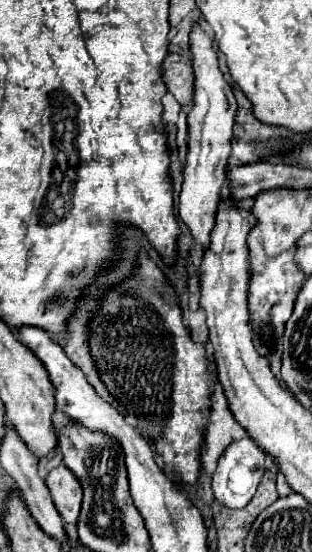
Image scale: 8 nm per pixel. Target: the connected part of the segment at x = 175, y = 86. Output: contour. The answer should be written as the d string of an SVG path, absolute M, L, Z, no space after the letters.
M168 53L164 59L164 83L168 91L176 97L176 101L182 107L188 107L194 95L194 69L190 57L180 57L174 53Z

